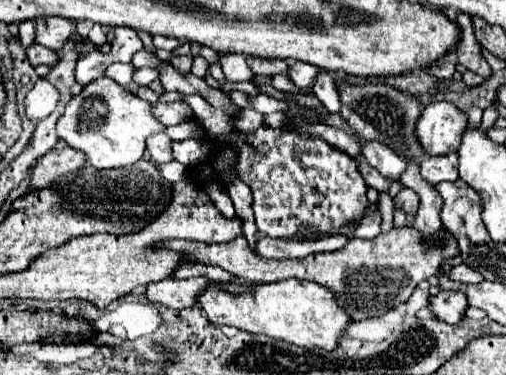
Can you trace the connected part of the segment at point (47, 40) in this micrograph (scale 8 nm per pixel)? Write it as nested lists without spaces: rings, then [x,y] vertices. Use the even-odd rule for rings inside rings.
[[[41,16],[35,20],[37,32],[35,32],[35,42],[41,46],[47,46],[51,50],[61,50],[65,42],[77,38],[77,22],[65,20],[59,16]]]

